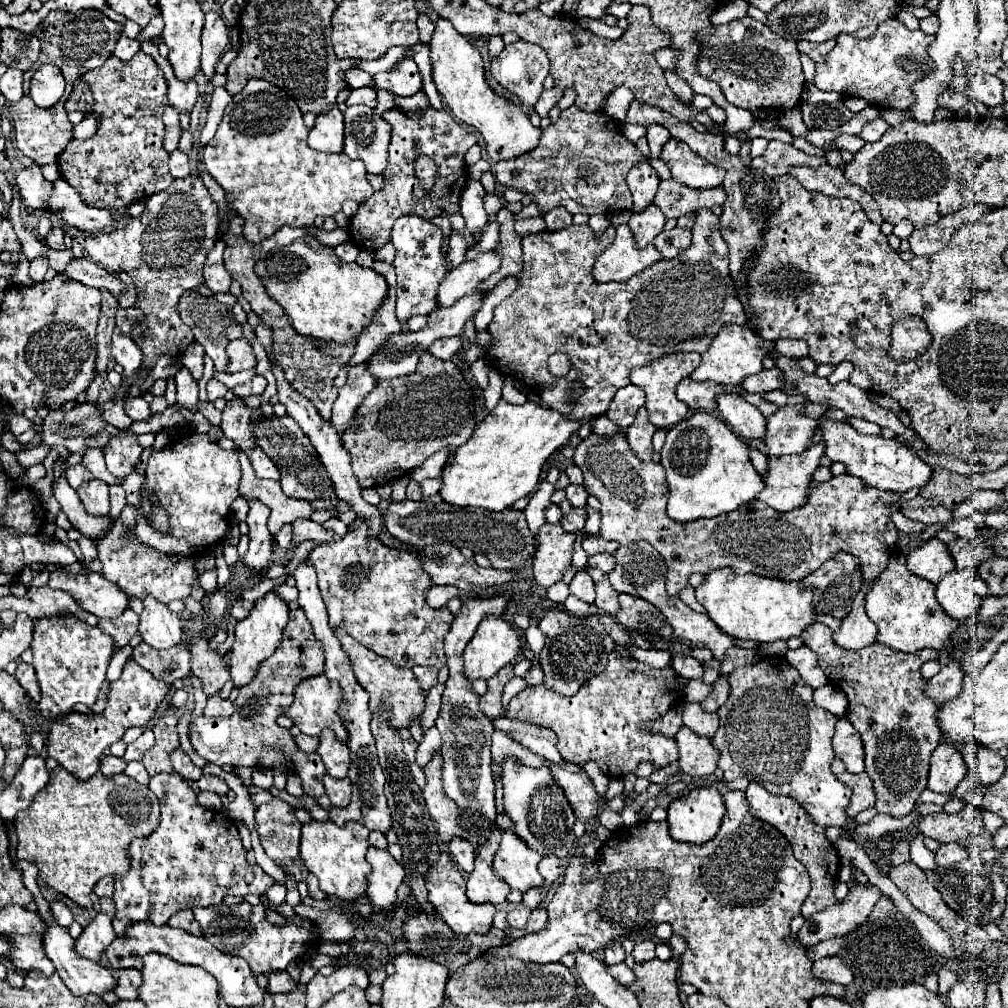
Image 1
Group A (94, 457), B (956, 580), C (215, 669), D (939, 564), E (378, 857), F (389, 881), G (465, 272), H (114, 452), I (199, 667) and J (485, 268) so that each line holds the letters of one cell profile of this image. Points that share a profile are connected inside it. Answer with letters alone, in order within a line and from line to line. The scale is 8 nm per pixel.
A
B
C I
D
E F
G J
H

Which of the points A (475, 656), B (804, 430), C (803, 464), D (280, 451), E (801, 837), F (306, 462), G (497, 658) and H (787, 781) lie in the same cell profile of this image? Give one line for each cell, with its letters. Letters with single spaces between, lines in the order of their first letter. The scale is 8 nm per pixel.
A G
B
C
D F
E
H

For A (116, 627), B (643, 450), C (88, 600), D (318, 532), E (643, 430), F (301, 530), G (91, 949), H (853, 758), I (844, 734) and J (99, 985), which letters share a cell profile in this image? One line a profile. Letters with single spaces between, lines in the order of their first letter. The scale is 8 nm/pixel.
A
B E
C
D F
G
H I
J

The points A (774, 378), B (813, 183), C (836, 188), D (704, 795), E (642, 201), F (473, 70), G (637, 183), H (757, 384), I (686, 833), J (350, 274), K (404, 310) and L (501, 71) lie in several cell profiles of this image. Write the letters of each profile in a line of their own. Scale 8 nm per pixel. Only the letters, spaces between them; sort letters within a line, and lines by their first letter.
A H
B C
D I
E G
F
J
K
L

